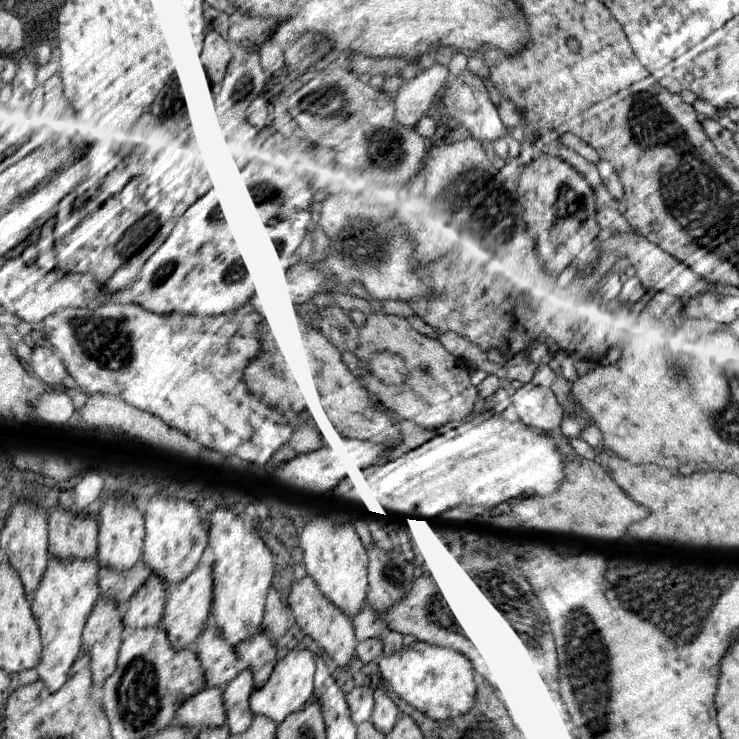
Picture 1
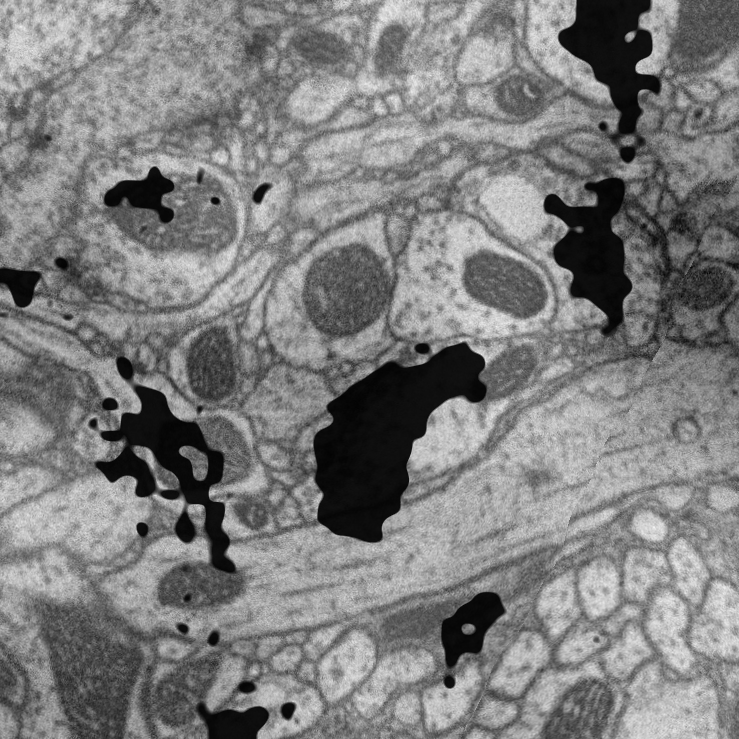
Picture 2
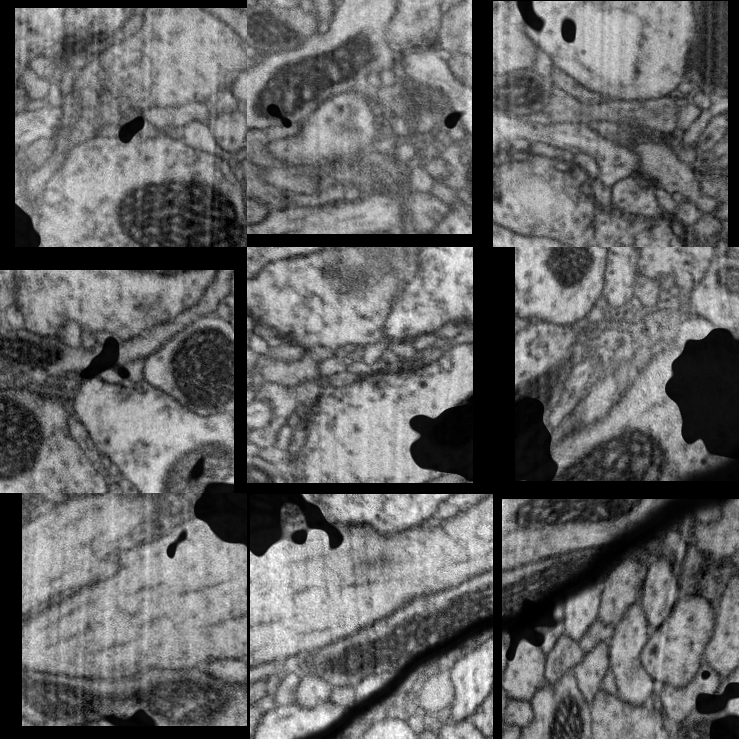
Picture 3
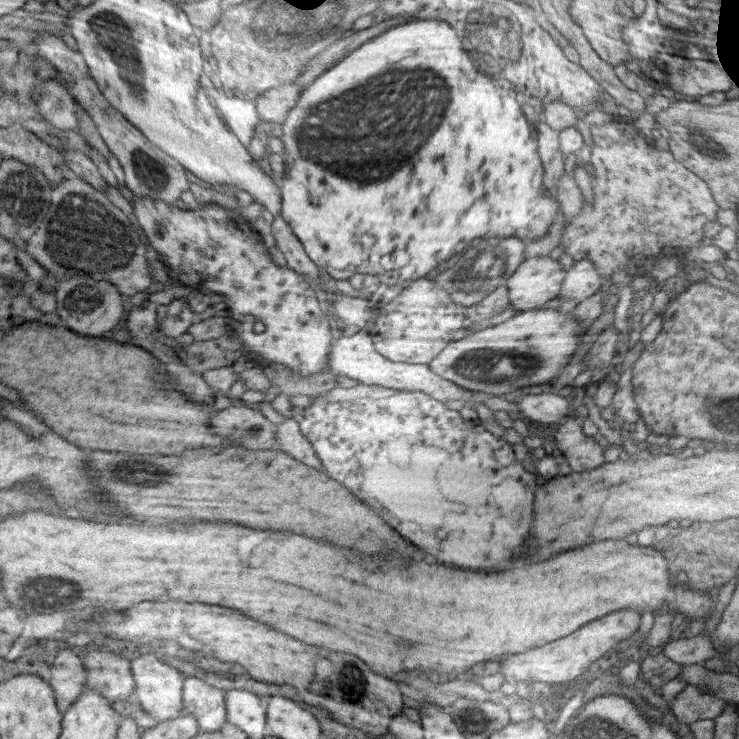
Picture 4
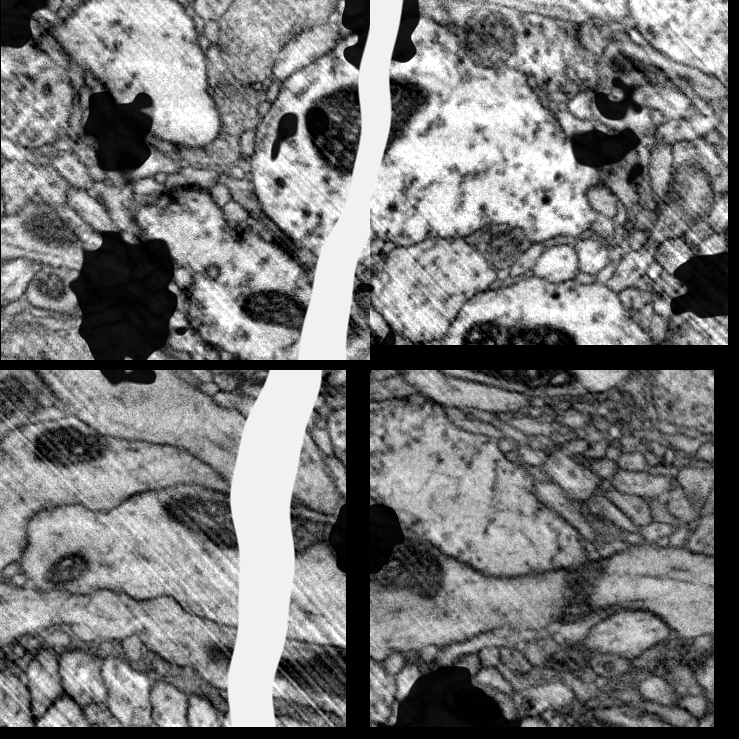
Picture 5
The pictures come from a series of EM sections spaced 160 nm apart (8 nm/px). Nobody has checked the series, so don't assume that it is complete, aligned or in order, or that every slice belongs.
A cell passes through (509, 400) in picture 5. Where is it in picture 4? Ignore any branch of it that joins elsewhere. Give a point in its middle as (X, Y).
(354, 356)

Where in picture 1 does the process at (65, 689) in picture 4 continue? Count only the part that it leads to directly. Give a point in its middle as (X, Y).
(27, 535)

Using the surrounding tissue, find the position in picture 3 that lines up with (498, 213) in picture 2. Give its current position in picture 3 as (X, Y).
(527, 206)

